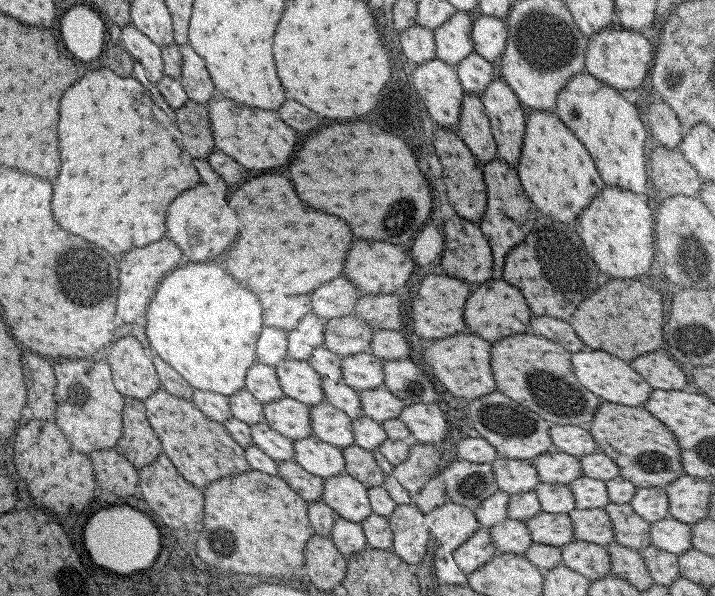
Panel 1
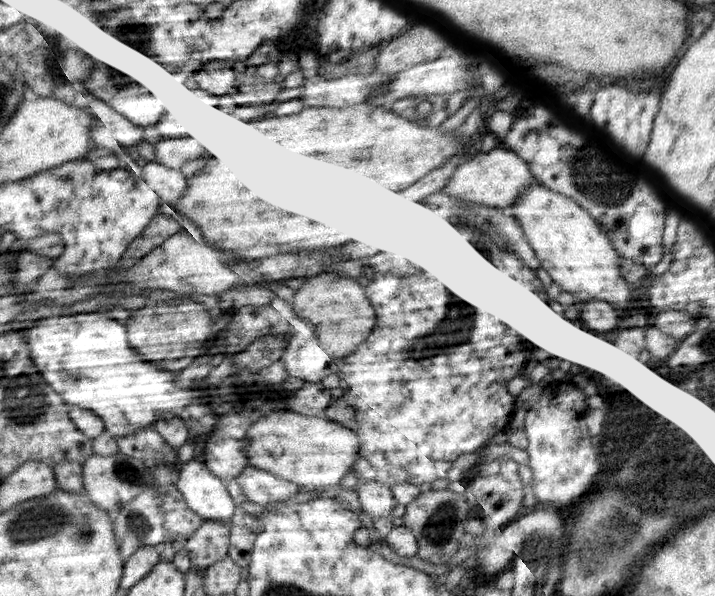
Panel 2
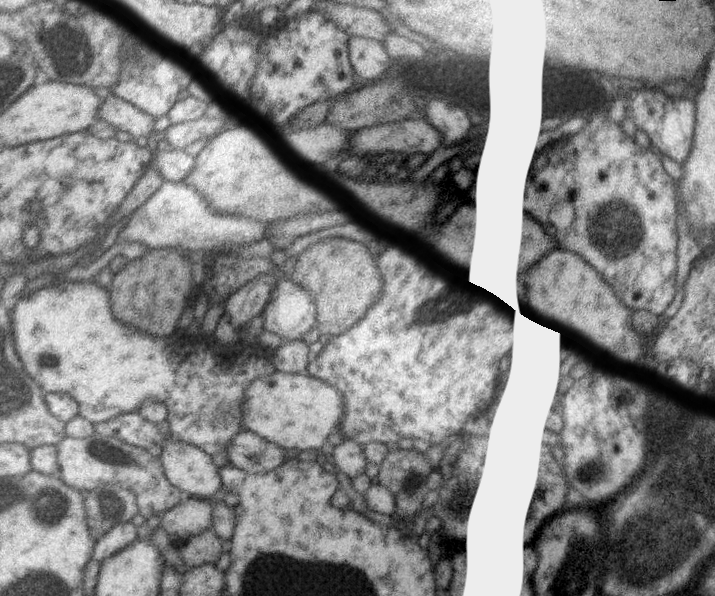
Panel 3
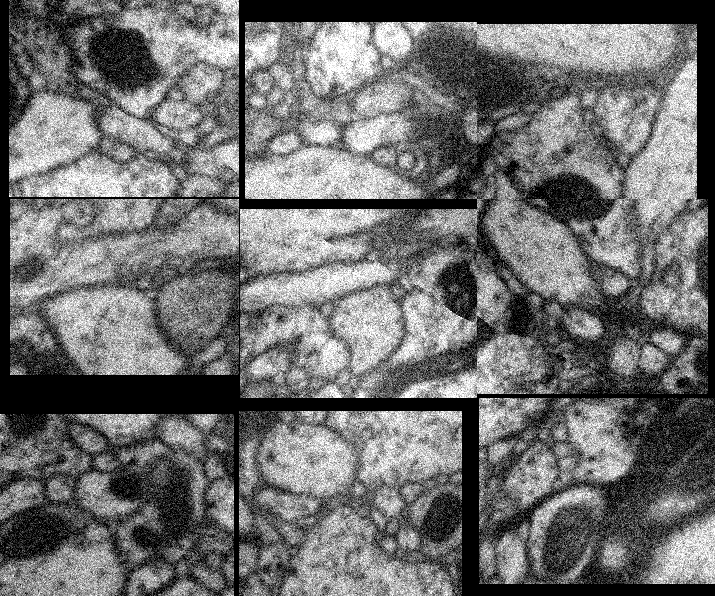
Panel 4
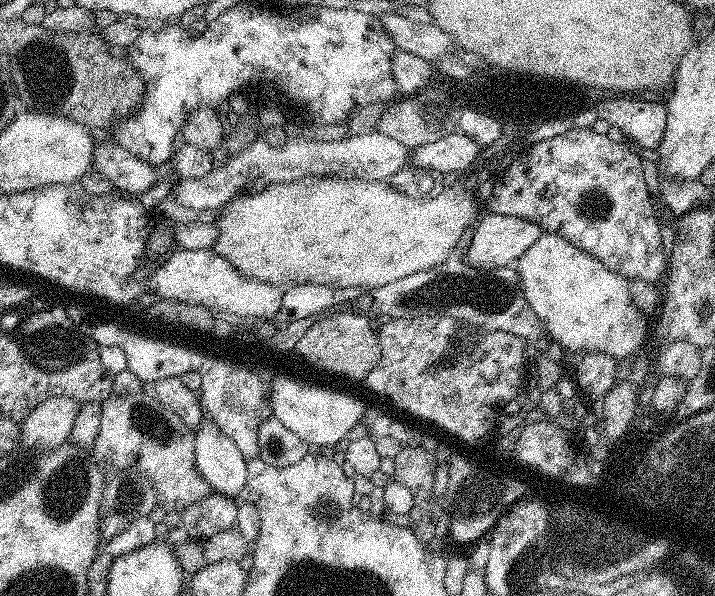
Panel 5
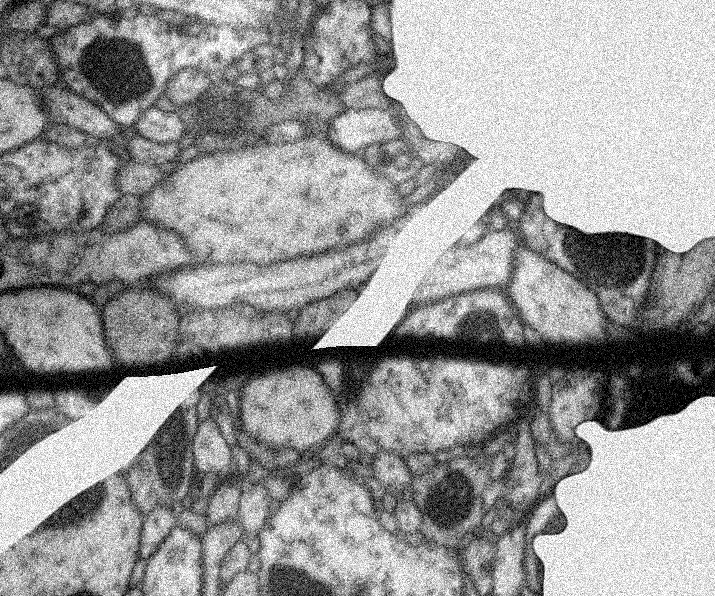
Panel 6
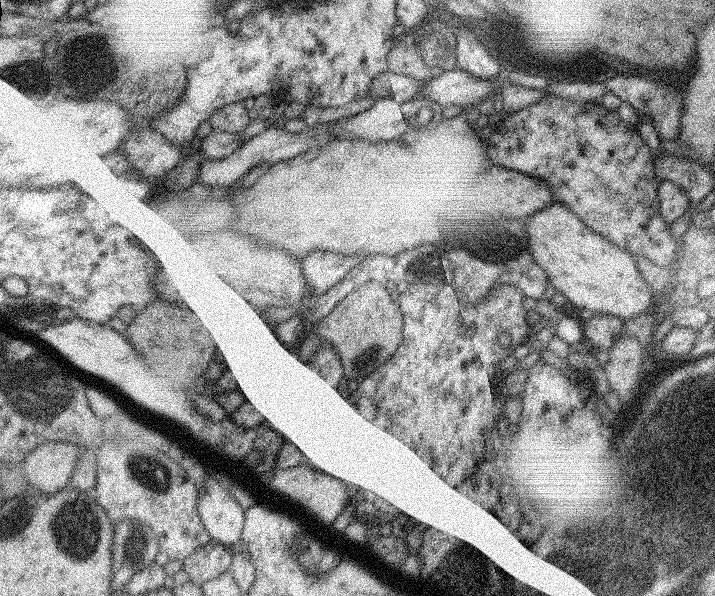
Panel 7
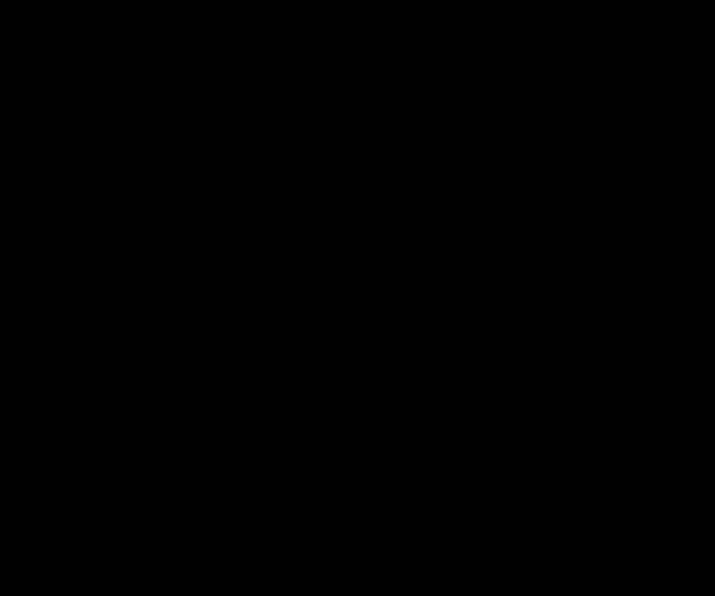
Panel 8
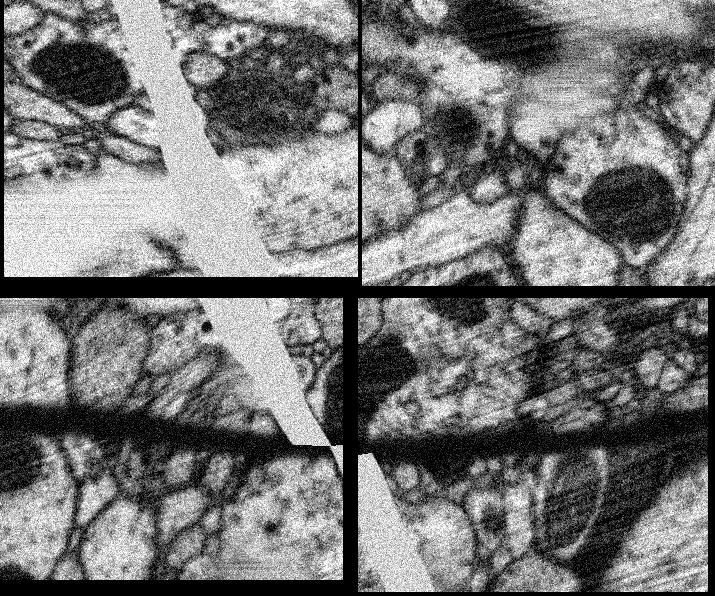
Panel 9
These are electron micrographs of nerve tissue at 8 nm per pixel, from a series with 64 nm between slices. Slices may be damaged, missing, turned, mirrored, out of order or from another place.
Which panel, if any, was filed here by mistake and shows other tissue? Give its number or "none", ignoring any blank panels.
1

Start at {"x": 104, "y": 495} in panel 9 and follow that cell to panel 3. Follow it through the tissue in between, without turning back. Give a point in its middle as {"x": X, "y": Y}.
{"x": 119, "y": 536}

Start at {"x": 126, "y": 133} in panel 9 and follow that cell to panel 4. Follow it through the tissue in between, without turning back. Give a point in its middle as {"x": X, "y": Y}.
{"x": 181, "y": 116}

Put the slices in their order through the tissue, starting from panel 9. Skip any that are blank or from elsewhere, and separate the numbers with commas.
9, 6, 4, 2, 3, 5, 7

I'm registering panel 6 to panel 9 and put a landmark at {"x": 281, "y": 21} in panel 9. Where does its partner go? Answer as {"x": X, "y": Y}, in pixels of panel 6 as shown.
{"x": 256, "y": 33}

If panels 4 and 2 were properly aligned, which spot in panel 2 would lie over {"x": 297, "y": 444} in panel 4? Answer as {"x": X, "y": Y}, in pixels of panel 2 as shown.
{"x": 282, "y": 432}

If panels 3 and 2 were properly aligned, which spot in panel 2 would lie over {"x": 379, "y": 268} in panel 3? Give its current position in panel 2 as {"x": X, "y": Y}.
{"x": 375, "y": 304}

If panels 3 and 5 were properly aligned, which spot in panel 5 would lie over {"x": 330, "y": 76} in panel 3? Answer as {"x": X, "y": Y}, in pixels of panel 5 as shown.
{"x": 371, "y": 83}

